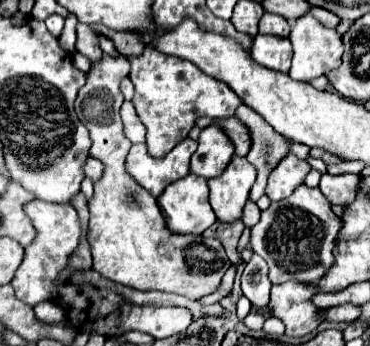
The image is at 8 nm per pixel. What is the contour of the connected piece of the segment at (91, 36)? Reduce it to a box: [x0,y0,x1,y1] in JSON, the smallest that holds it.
[76,23,102,61]

